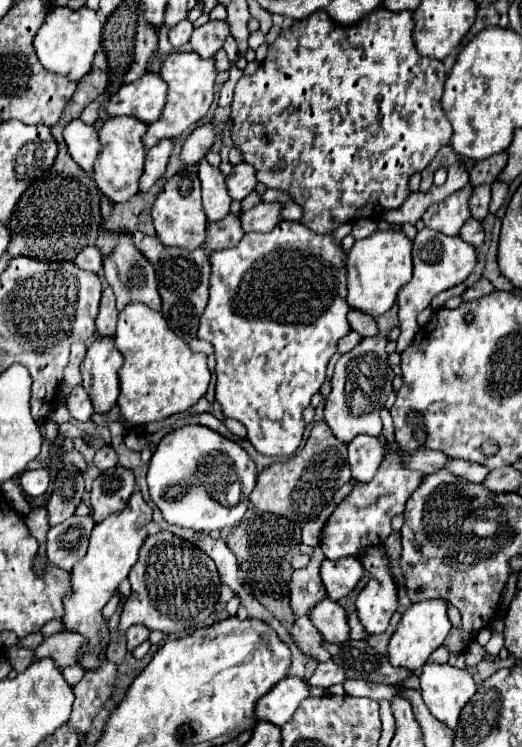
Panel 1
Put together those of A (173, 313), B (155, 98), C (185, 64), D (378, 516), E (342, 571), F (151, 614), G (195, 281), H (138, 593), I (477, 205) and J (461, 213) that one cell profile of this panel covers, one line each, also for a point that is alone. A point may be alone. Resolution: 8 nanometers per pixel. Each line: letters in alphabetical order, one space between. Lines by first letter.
A G
B
C
D
E
F H
I
J

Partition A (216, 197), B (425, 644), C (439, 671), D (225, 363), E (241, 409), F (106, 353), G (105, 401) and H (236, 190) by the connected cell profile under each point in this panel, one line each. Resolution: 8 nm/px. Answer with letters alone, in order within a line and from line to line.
A
B
C
D E
F G
H

